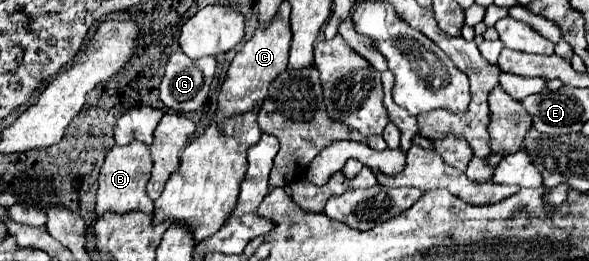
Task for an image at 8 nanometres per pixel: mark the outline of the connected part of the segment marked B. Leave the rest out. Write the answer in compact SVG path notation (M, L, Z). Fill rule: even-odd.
M134 140L134 144L126 144L126 146L114 144L112 150L106 154L106 160L100 168L96 214L98 216L102 216L104 212L124 214L124 212L132 212L132 210L152 214L154 202L146 196L146 182L150 178L150 170L152 170L152 158L150 158L150 150L146 144L138 144L136 140Z

